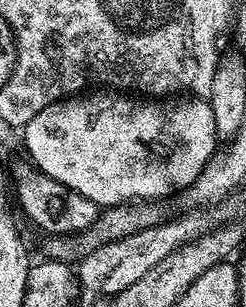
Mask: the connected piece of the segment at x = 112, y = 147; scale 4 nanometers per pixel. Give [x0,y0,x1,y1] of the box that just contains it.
[22,92,217,208]

